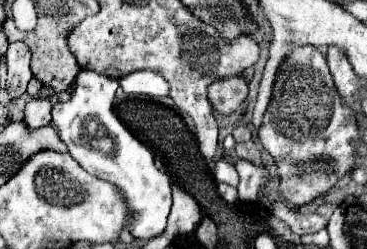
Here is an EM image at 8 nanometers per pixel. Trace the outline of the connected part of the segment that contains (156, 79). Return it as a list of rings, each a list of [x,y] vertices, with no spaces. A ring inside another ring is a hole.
[[[132,72],[120,78],[120,88],[126,94],[144,94],[144,96],[168,96],[168,82],[158,72]]]

